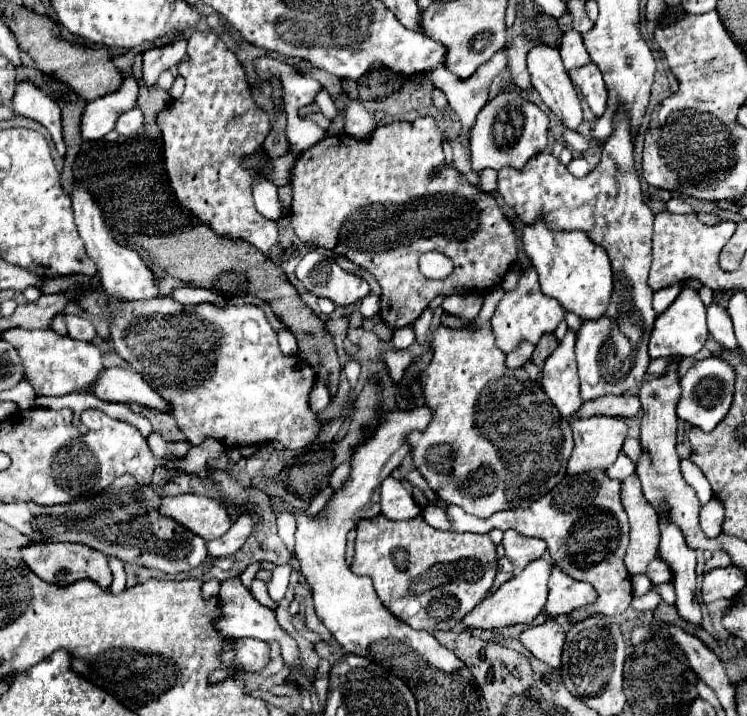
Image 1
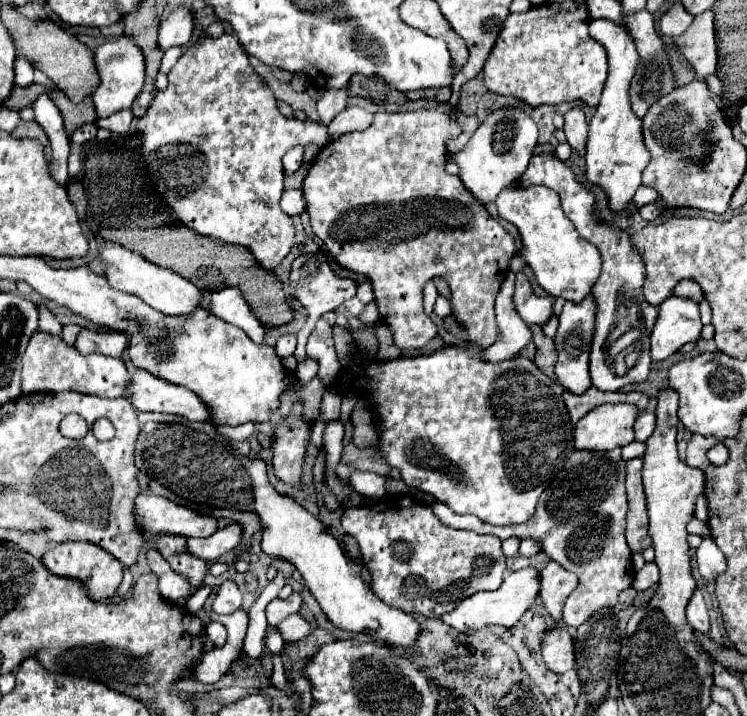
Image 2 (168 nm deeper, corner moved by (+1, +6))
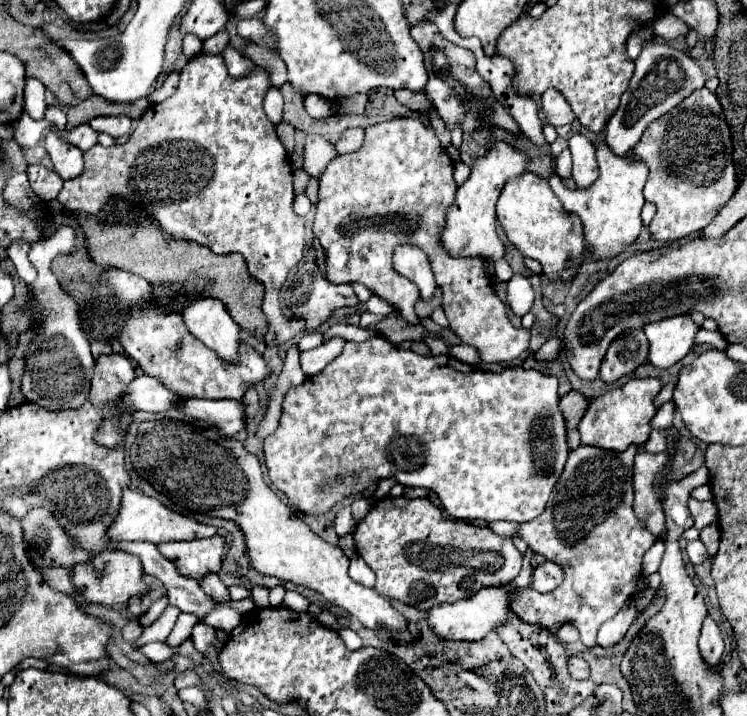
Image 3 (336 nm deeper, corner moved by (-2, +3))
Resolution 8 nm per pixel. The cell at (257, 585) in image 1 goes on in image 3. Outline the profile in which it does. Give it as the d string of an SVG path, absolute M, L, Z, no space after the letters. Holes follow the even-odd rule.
M291 590L285 594L285 600L283 600L283 606L293 608L293 610L297 610L297 612L307 612L309 604L311 604L311 602L309 602L303 594L299 594L299 592L291 592Z

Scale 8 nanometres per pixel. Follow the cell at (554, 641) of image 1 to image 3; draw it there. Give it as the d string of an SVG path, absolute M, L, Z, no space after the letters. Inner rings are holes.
M571 658L569 660L569 672L575 680L587 680L589 678L589 664L585 658Z

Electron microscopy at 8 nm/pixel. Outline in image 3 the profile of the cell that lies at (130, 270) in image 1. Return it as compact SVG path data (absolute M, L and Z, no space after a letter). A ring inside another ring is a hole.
M203 298L203 300L195 300L187 310L181 312L187 328L211 350L217 352L217 356L229 364L239 364L239 346L243 342L241 338L241 328L233 322L233 318L227 314L225 306L215 300L215 298Z

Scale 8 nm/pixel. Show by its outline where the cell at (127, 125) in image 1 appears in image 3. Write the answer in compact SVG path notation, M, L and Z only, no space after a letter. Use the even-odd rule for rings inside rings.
M99 116L99 118L93 118L89 122L89 126L95 130L95 132L105 132L113 138L121 138L129 132L131 128L131 118L127 116Z

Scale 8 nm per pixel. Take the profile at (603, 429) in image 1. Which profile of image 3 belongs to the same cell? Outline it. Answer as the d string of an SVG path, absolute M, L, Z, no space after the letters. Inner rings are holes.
M631 378L623 386L609 390L599 398L593 398L589 402L583 420L579 422L581 442L605 450L615 450L615 452L623 452L631 444L633 446L645 444L651 434L651 420L657 412L655 396L659 394L661 388L663 382L659 378Z

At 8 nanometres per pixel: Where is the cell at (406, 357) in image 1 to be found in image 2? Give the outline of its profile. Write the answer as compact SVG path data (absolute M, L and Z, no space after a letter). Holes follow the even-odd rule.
M448 101L446 103L436 103L436 107L422 107L416 109L412 113L376 113L370 127L364 131L354 131L354 133L344 133L338 139L330 141L326 147L322 147L318 151L318 155L314 157L314 163L308 169L308 175L304 179L304 199L306 199L306 213L310 215L310 223L312 223L312 231L324 241L324 245L328 247L328 251L334 255L334 259L354 271L354 273L362 273L372 281L374 287L374 297L376 297L376 305L378 311L384 319L384 323L390 327L390 331L394 333L394 345L400 351L406 349L420 349L424 347L434 335L436 335L436 325L432 321L428 321L424 309L422 309L422 289L424 285L432 279L432 277L442 277L450 289L452 289L452 307L454 307L454 315L456 319L462 323L462 327L468 331L468 339L480 343L482 347L492 345L492 341L496 339L496 321L494 321L494 299L496 293L504 281L504 277L510 271L510 261L516 255L516 241L514 237L486 211L486 207L464 187L464 183L460 181L458 175L448 175L444 173L442 165L446 159L446 147L448 143L458 137L461 133L460 123L456 121L456 113L458 109L452 107Z

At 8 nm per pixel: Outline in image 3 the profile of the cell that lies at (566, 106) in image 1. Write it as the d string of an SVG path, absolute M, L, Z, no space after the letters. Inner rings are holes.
M581 134L569 138L569 152L573 156L573 182L579 190L587 190L599 178L595 146Z

